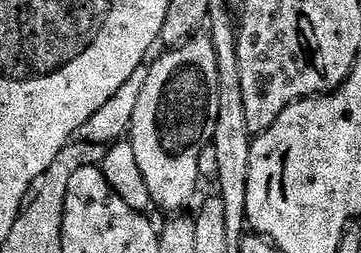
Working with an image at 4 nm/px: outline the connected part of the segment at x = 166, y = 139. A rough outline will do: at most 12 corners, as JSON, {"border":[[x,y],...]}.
{"border":[[208,38],[140,85],[131,143],[154,205],[193,200],[219,117]]}

